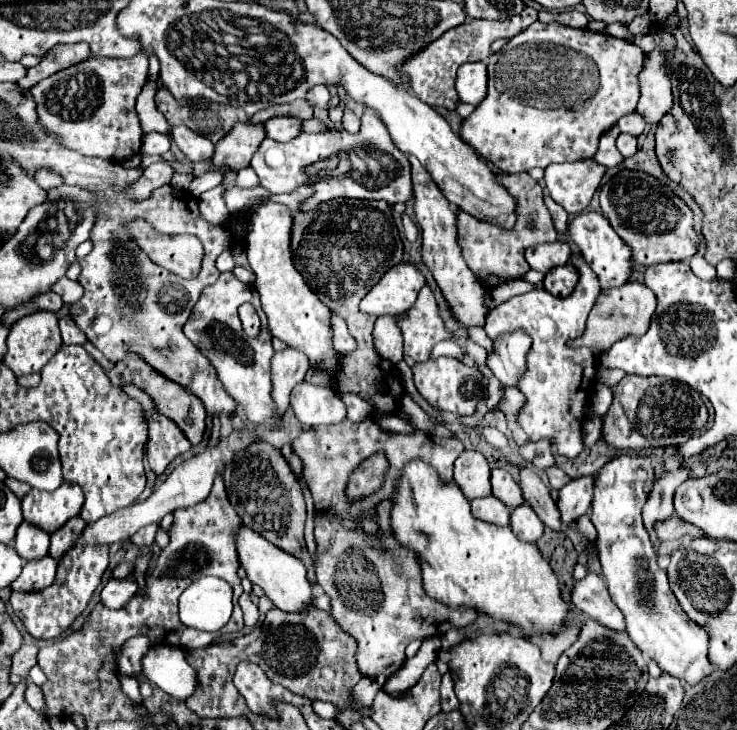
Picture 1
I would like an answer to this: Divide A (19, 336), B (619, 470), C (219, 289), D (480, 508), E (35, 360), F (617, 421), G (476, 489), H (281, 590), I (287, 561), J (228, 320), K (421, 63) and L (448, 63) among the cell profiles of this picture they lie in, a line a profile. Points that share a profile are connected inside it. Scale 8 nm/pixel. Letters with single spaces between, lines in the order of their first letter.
A E
B
C J
D
F
G
H I
K L

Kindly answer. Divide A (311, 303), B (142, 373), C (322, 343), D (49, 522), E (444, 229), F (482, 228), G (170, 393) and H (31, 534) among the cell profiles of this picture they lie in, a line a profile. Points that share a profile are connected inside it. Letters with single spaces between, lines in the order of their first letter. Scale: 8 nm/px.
A C
B G
D
E
F
H

